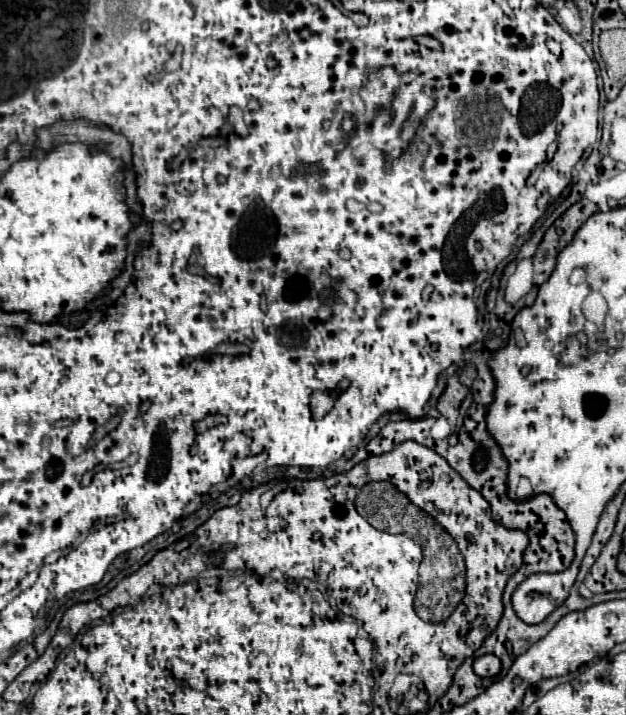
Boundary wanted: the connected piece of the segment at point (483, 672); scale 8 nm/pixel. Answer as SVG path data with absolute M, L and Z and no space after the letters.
M486 654L474 660L474 672L480 678L494 678L500 672L500 660L494 654Z

